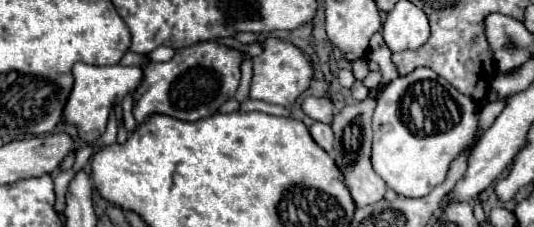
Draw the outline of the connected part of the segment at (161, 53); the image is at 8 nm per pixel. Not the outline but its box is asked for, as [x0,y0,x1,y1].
[149,46,175,62]

